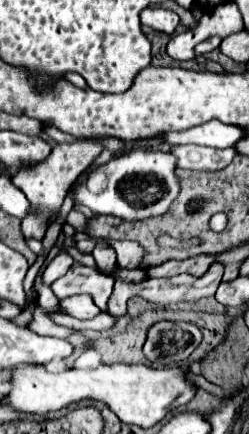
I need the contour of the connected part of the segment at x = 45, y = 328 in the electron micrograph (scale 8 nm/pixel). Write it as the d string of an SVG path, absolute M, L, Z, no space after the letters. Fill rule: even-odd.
M36 300L36 308L32 321L27 325L30 330L41 336L52 336L60 339L67 338L74 330L60 326L52 322L46 315L44 310L40 308Z

